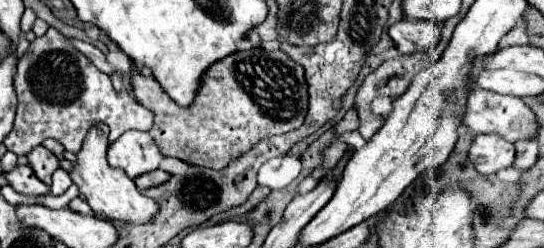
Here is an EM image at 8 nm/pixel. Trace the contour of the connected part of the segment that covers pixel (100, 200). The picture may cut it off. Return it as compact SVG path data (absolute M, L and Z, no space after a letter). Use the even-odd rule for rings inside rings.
M95 125L85 137L83 149L77 153L79 161L73 165L71 179L79 187L79 191L85 195L87 203L93 209L95 217L103 217L107 221L121 221L121 223L147 223L153 221L153 217L159 213L159 203L151 197L145 197L141 191L137 191L135 183L125 177L121 169L113 169L107 163L107 125Z

